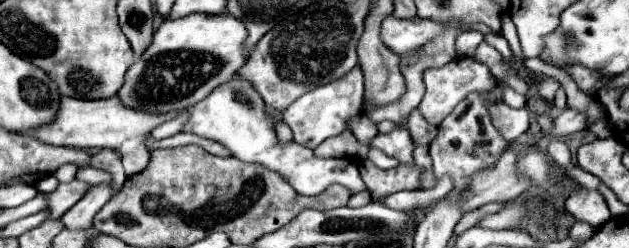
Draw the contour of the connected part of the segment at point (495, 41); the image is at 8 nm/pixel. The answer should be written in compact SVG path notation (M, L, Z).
M485 34L485 40L493 46L493 48L497 48L499 52L501 52L501 56L503 56L503 62L505 64L509 64L511 62L511 50L509 50L509 44L507 44L507 40L501 36L501 34Z

